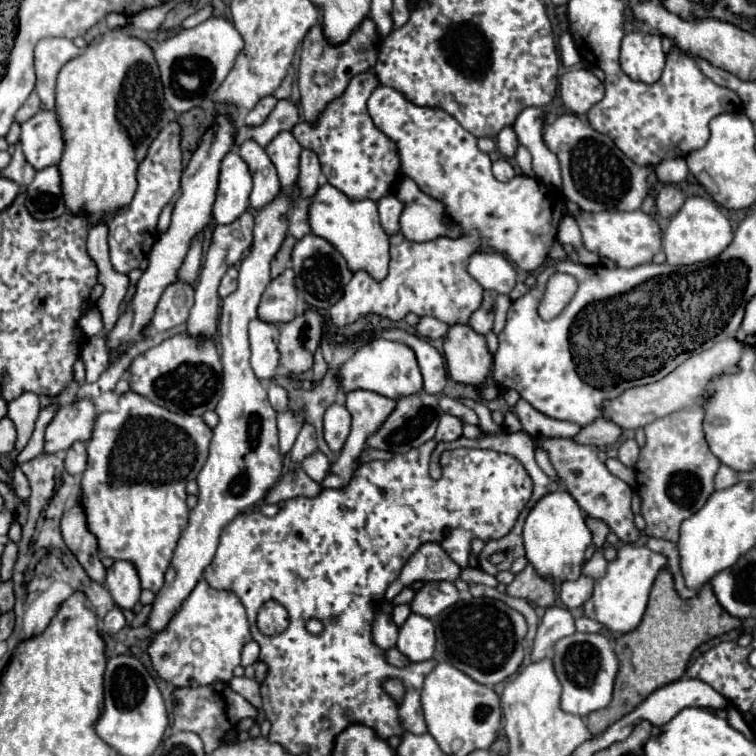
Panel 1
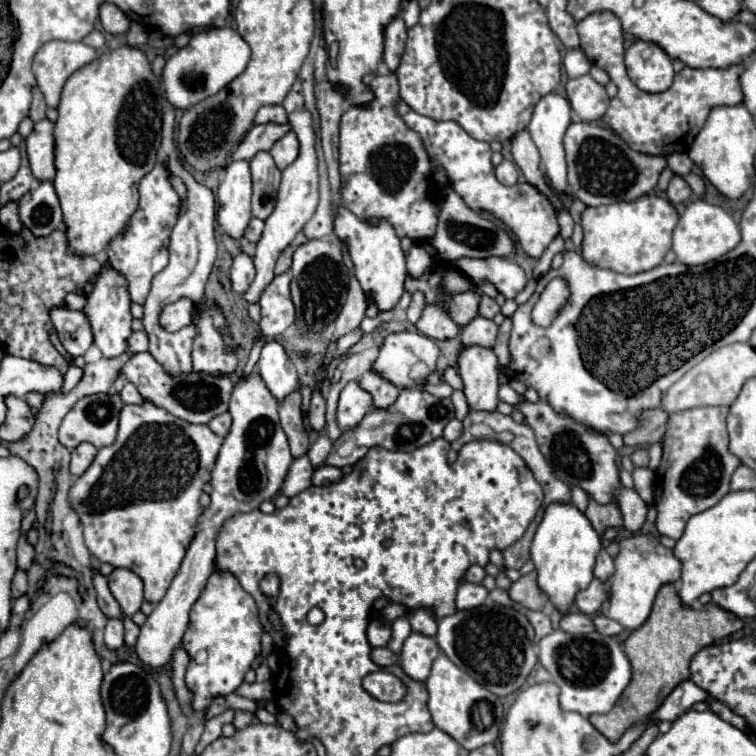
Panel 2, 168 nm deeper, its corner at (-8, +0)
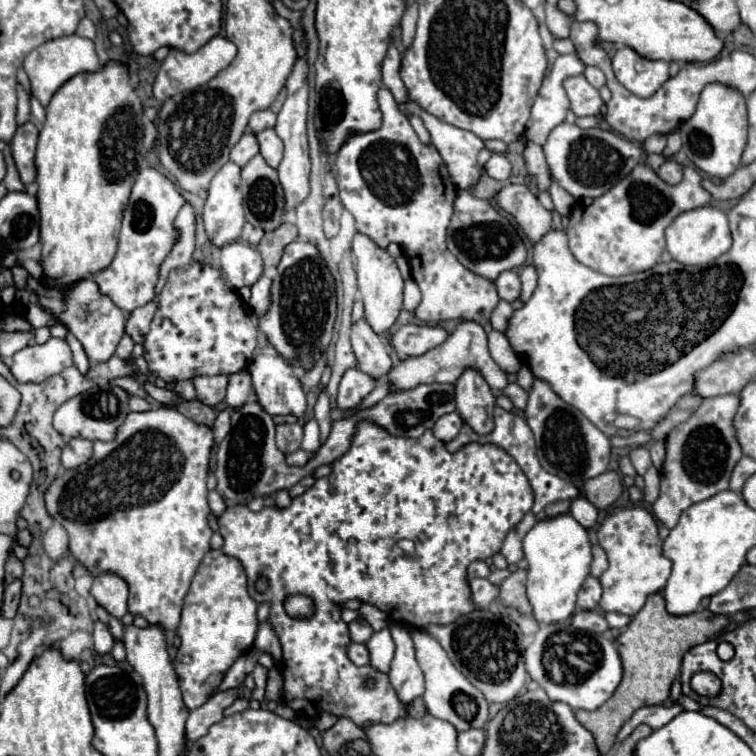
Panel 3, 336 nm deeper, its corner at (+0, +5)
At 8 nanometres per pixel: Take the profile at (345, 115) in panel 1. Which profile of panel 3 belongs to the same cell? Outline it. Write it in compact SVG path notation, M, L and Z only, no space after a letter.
M383 86L377 96L383 114L381 128L351 134L335 154L339 198L355 218L355 228L361 234L371 236L381 248L397 242L405 250L413 280L423 294L415 310L419 320L427 324L439 324L443 320L475 320L487 324L501 300L495 284L463 268L445 244L451 204L455 200L455 186L445 192L447 168L433 146L419 142L409 118L399 112L393 94Z

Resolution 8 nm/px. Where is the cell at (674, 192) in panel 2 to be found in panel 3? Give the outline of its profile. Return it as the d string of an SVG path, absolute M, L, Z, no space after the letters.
M665 160L657 174L659 174L659 178L665 180L667 184L679 184L681 178L683 178L683 168L681 168L681 164L677 164L675 160Z

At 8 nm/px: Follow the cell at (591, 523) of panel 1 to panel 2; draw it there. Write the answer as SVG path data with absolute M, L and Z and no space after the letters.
M589 499L589 507L585 511L585 517L591 521L593 529L601 535L607 527L621 527L623 519L621 519L621 511L617 507L615 501L611 503L597 503L595 499Z

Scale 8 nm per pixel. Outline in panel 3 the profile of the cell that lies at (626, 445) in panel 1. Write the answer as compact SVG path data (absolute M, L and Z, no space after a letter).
M639 446L639 448L633 448L631 452L629 452L629 458L631 458L631 462L633 462L633 466L635 466L635 470L637 470L637 474L645 474L645 470L649 468L649 464L651 464L651 458L649 458L649 450L645 448L645 446Z

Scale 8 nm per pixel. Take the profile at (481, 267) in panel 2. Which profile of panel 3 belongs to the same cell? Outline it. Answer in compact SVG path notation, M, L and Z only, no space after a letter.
M505 270L499 274L499 278L495 280L495 286L497 286L497 292L501 296L501 300L507 300L507 302L513 302L519 298L519 292L521 292L521 280L519 280L519 274L515 270Z

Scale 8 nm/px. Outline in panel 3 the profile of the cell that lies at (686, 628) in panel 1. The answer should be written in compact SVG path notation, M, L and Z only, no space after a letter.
M659 592L647 598L645 606L633 616L627 630L617 638L617 650L623 660L623 680L619 688L601 708L593 712L577 710L575 714L577 720L595 736L601 754L607 754L613 748L619 728L631 718L635 710L651 704L663 704L667 700L669 688L681 670L683 654L691 646L711 640L713 634L719 634L727 626L727 622L727 616L713 614L711 610L697 610L693 614L673 616L667 612L665 600Z

